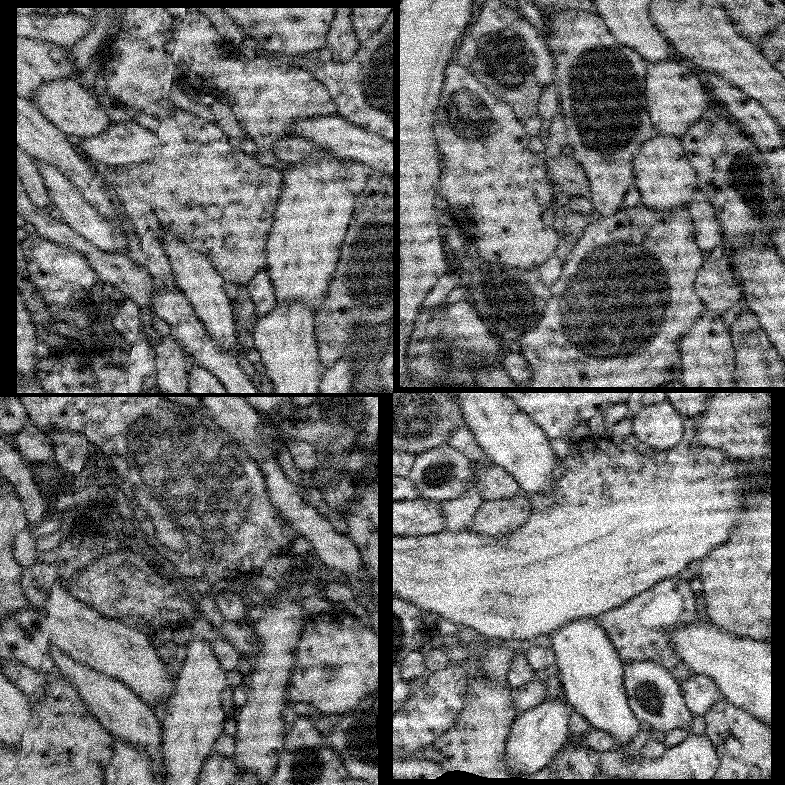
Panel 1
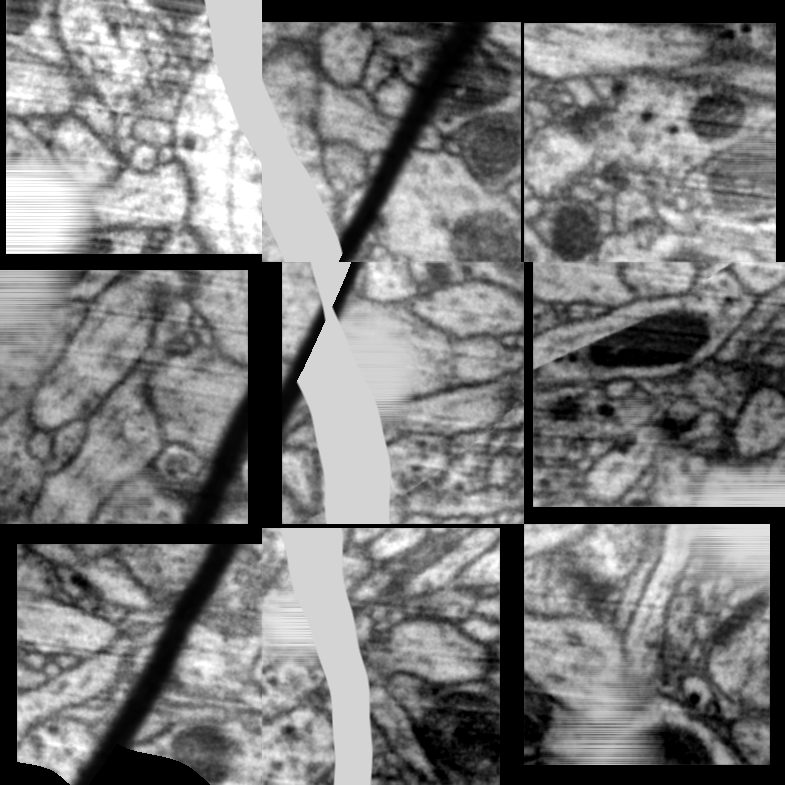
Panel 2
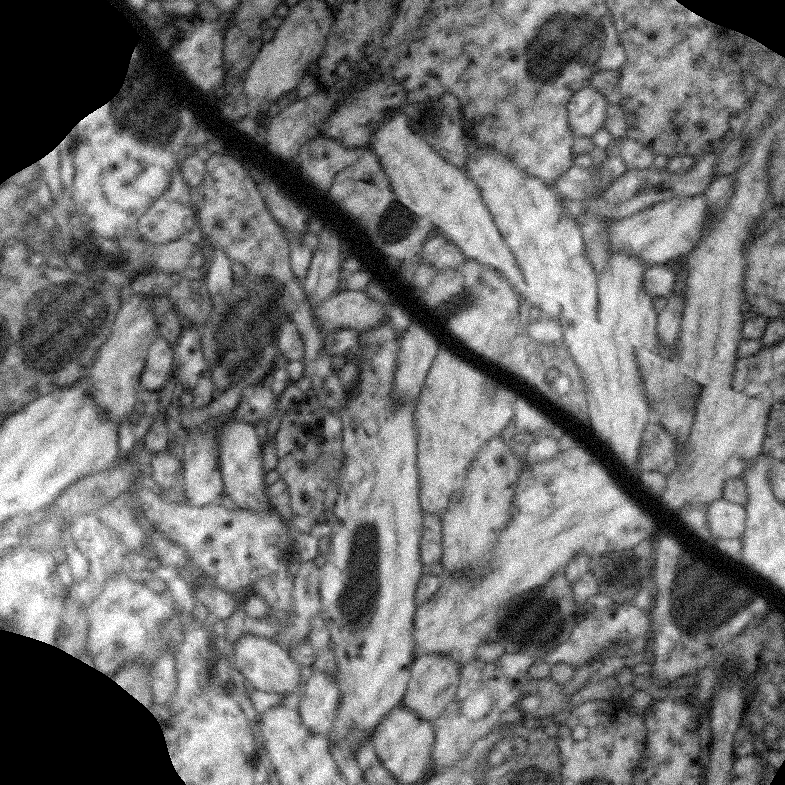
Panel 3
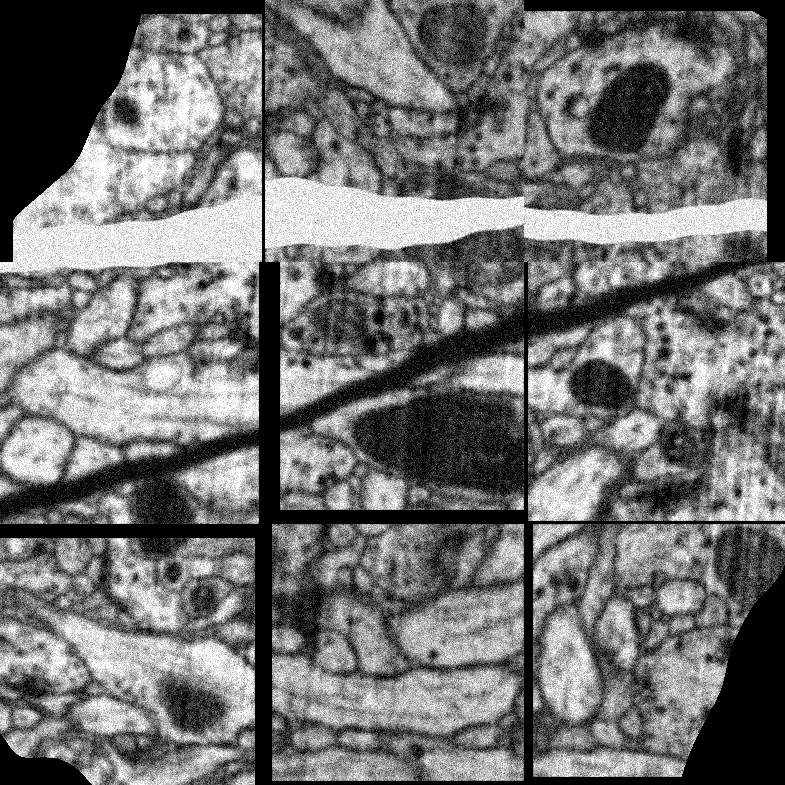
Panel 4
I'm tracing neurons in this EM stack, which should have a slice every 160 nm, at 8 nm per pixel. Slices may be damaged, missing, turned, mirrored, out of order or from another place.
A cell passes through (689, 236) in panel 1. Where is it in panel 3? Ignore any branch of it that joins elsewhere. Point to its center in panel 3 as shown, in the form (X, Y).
(601, 496)

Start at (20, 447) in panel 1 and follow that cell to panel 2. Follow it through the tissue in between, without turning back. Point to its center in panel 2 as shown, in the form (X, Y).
(296, 468)

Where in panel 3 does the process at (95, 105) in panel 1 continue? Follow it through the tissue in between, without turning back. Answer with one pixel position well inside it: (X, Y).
(269, 667)

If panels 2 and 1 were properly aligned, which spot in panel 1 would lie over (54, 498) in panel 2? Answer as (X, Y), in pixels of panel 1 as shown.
(85, 652)

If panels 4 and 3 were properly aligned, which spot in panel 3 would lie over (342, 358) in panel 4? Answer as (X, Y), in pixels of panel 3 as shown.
(350, 468)

